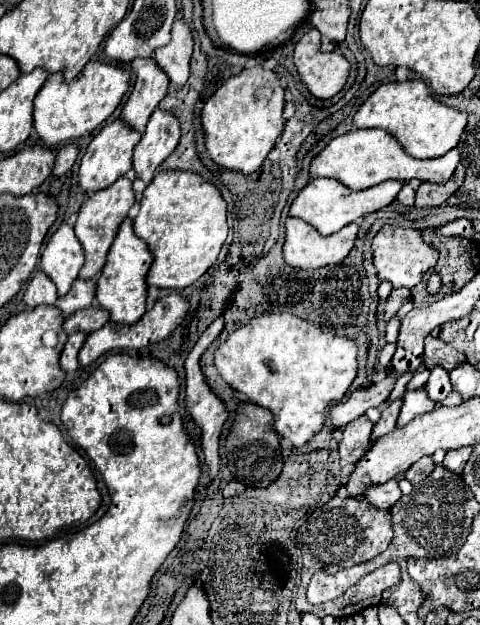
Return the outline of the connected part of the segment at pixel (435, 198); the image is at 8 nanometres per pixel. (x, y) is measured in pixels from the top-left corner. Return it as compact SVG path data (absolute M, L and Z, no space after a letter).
M460 163L454 171L454 175L444 183L444 185L434 185L434 183L422 183L416 191L416 207L436 207L442 205L464 181L464 165Z

